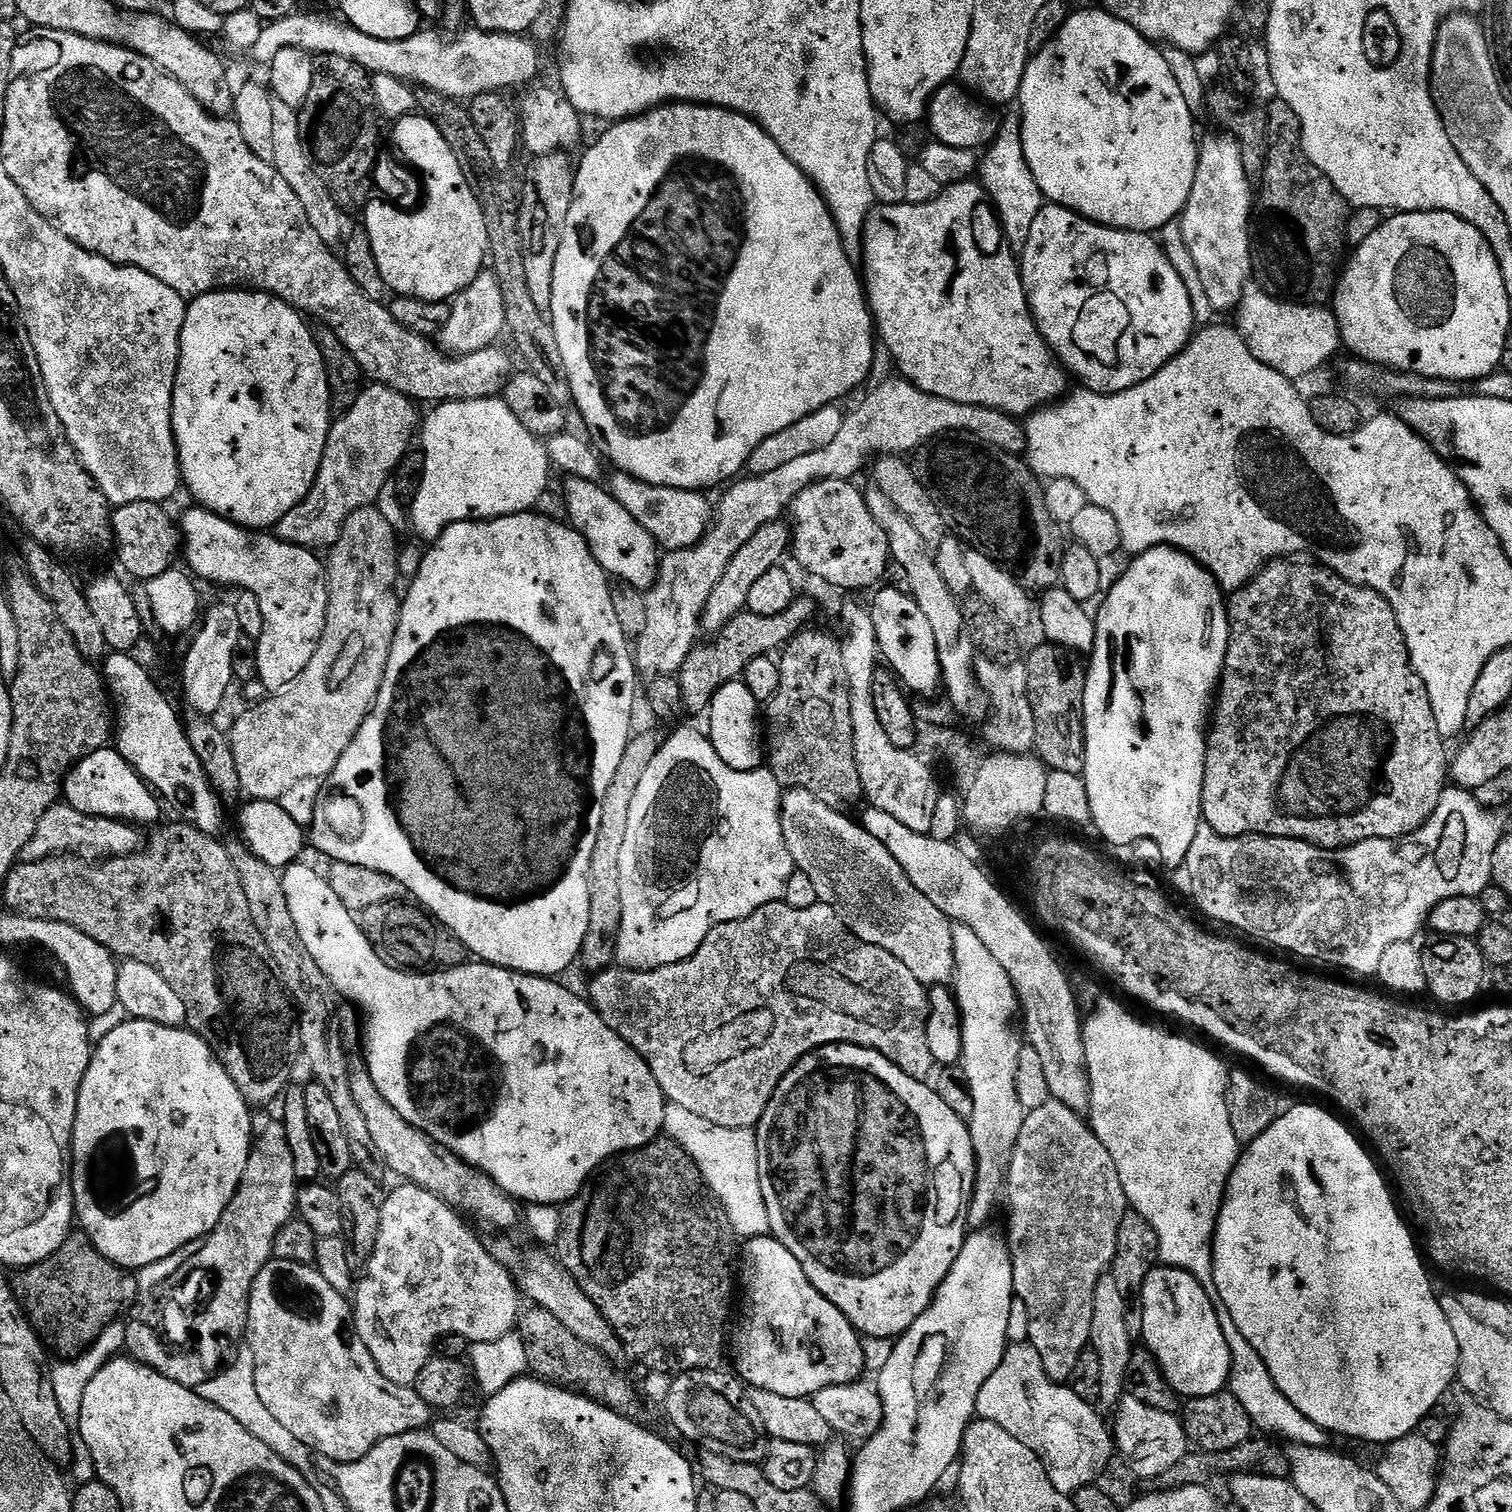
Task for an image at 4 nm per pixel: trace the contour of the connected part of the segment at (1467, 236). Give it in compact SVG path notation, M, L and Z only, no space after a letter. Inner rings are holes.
M1396 212L1385 219L1366 238L1366 242L1355 245L1352 261L1343 265L1338 276L1338 283L1334 289L1334 313L1337 325L1340 327L1340 338L1343 347L1349 348L1353 357L1371 364L1380 365L1398 372L1413 372L1430 379L1444 379L1457 382L1475 382L1488 376L1500 368L1502 358L1502 346L1504 340L1510 334L1508 328L1508 304L1510 297L1505 294L1504 283L1500 274L1500 267L1492 254L1492 248L1488 245L1488 239L1484 237L1470 222L1458 218L1449 212Z

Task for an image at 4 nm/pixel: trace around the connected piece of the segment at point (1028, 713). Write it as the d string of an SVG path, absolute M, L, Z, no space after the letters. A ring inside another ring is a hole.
M983 658L976 662L976 679L984 689L984 695L990 701L990 719L983 725L984 738L992 750L1011 752L1020 750L1024 740L1031 741L1036 731L1034 710L1028 697L1028 670L1023 663L1011 666L996 664L993 660ZM992 718L992 721L990 721ZM988 724L988 725L987 725Z

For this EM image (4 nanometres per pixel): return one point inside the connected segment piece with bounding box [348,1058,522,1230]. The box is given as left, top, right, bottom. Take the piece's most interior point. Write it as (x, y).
(408, 1153)

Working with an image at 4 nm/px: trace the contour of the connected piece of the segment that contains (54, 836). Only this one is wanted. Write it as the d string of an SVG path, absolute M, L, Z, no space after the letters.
M58 802L53 808L46 810L46 814L42 814L42 822L38 822L38 830L34 838L26 842L26 848L22 850L20 860L34 862L51 856L79 852L93 852L96 858L131 856L133 852L139 852L142 848L142 836L140 840L139 834L135 831L139 832L131 823L123 820L107 820L101 816L78 814L78 810L74 810L69 804Z

